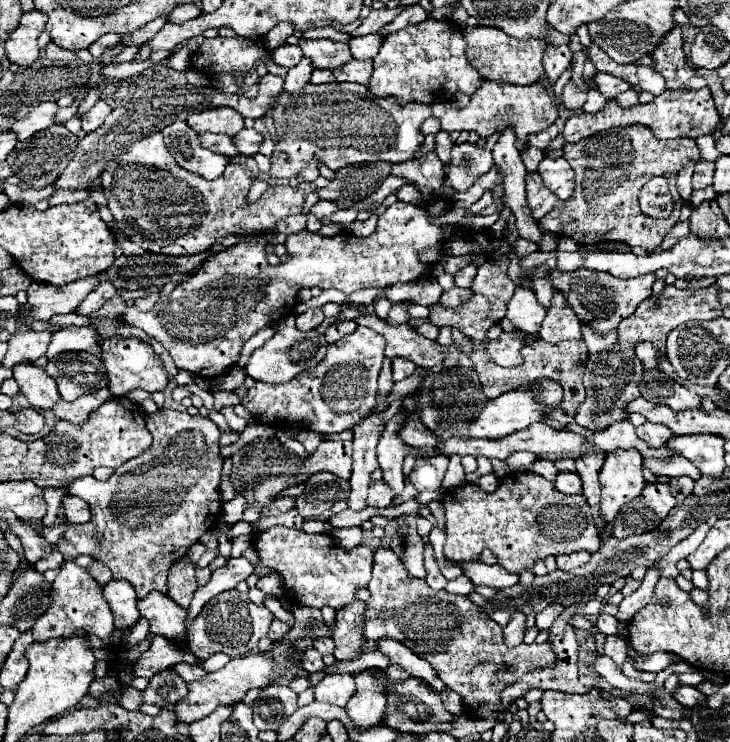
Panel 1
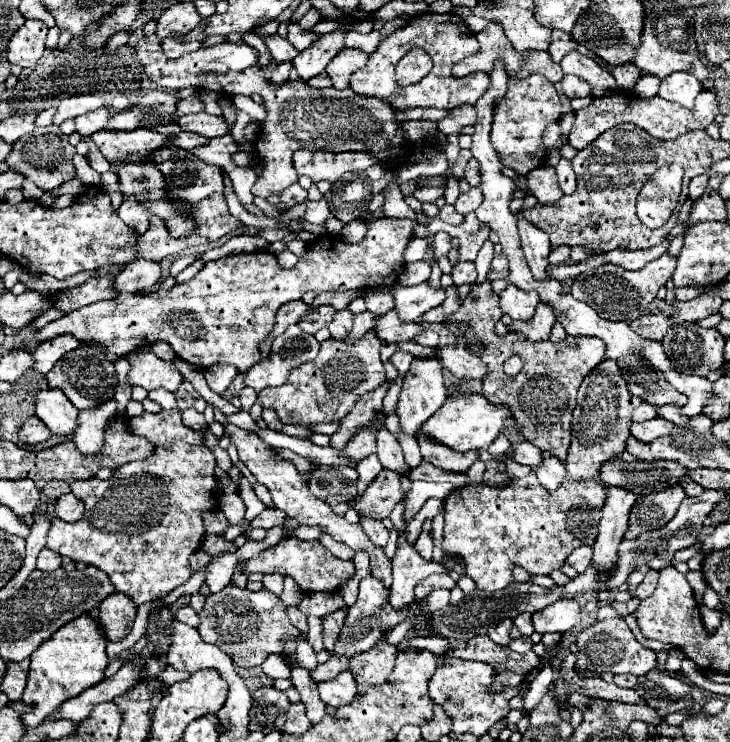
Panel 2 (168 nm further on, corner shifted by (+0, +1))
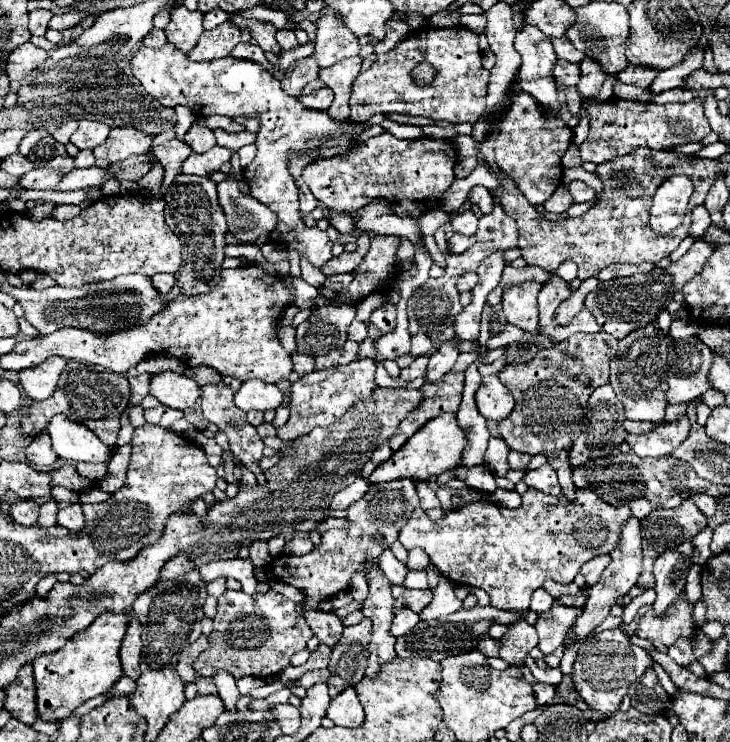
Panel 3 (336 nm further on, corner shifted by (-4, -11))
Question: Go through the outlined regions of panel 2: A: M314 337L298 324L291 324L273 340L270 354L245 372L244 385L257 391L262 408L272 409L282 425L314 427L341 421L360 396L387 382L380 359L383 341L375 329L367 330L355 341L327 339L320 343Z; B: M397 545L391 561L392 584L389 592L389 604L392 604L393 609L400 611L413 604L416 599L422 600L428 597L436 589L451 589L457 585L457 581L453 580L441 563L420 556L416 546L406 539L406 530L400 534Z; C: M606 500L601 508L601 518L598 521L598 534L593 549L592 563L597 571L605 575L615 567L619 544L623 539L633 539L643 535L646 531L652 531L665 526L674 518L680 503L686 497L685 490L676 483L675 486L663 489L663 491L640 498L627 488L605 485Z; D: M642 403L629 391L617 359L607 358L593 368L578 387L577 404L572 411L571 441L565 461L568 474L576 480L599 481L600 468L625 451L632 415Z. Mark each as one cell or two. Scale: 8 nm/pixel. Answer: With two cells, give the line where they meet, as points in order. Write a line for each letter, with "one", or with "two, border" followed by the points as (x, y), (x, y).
A: two, border (321, 343), (315, 357), (295, 367), (287, 375), (284, 383), (265, 387), (257, 391)
B: two, border (445, 572), (430, 573), (424, 578), (414, 588), (414, 595), (417, 598)
C: two, border (639, 497), (630, 508), (627, 529), (623, 534), (623, 538)
D: one

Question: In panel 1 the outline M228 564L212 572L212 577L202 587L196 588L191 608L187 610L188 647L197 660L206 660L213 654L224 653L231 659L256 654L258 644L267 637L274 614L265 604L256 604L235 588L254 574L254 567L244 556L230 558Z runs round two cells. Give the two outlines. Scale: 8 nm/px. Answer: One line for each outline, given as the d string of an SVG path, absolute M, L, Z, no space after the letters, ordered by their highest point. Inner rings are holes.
M244 556L230 558L228 564L212 572L212 577L202 587L196 588L193 595L191 608L187 610L187 624L193 623L196 616L200 614L207 601L217 597L219 593L228 592L254 574L254 567Z
M235 588L219 593L207 601L200 614L188 628L188 647L197 660L206 660L213 654L224 653L231 659L256 654L258 644L267 637L274 614L265 604L256 604L240 594Z

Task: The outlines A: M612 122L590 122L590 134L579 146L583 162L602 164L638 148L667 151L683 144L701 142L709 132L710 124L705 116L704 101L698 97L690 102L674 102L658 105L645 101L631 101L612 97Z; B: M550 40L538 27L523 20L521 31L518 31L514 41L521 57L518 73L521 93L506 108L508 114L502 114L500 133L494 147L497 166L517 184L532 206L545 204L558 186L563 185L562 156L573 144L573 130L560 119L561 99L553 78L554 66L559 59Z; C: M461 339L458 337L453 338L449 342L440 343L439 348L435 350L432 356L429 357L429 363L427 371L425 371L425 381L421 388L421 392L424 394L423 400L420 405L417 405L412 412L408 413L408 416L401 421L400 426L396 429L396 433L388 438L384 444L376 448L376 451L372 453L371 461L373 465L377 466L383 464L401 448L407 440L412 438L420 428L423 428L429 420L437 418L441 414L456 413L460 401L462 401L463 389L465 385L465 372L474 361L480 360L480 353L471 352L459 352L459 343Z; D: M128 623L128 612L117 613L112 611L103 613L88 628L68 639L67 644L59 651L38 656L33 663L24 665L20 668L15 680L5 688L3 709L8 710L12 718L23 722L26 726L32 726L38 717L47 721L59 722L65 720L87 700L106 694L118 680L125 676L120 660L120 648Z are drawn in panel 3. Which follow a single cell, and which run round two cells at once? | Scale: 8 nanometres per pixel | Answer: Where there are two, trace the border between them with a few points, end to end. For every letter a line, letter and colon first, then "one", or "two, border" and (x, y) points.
A: one
B: two, border (521, 91), (525, 91), (538, 104), (546, 118), (559, 118)
C: two, border (461, 353), (453, 366), (437, 382), (426, 382)
D: two, border (33, 663), (36, 713), (39, 716)

